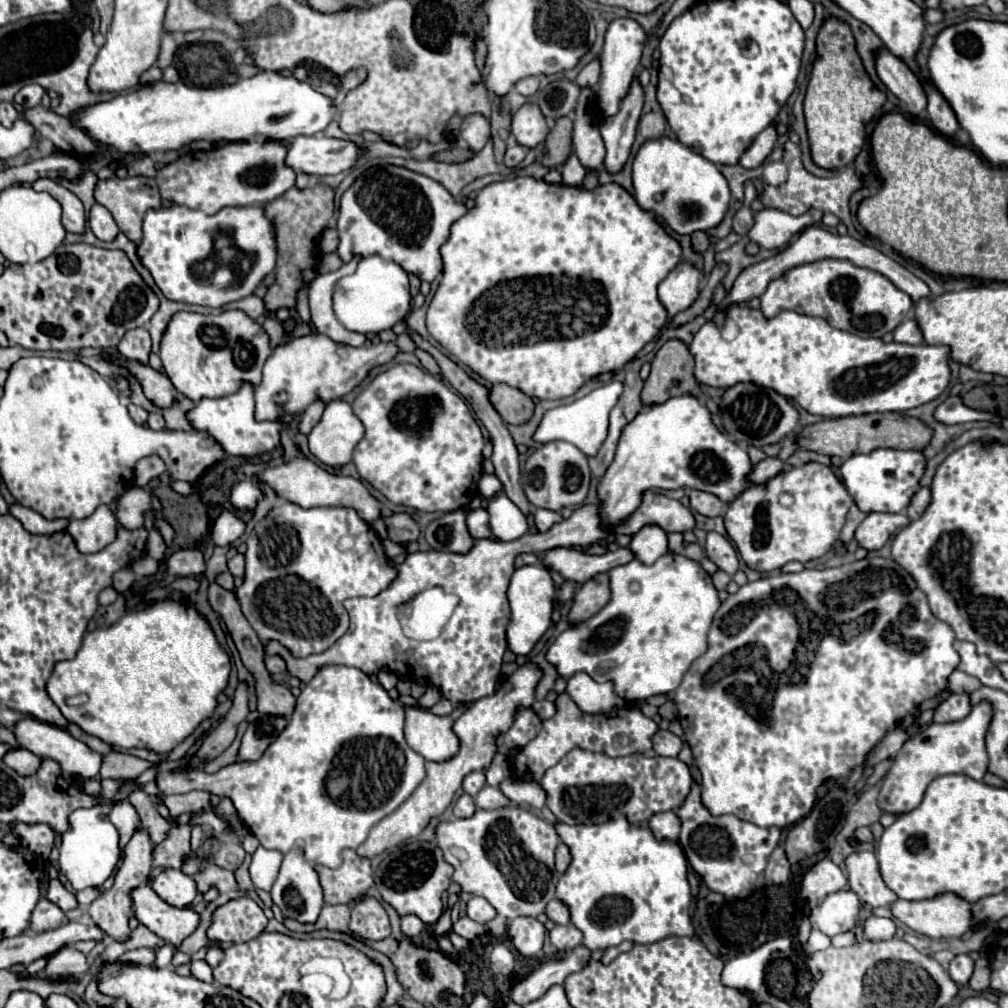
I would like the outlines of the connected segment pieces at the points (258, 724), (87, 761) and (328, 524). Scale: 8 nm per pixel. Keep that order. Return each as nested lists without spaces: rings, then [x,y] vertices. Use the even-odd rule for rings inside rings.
[[[255,713],[251,717],[257,717],[257,719],[249,721],[249,725],[247,725],[237,761],[261,759],[261,755],[267,751],[267,747],[287,727],[287,719],[283,719],[283,717],[265,717],[265,715],[255,715]]]
[[[25,717],[25,719],[21,719],[21,721],[17,723],[15,735],[17,735],[17,741],[19,741],[21,747],[29,749],[31,753],[35,753],[35,755],[41,757],[41,759],[55,759],[55,761],[61,765],[63,773],[67,773],[67,775],[79,775],[79,777],[83,777],[83,779],[91,779],[91,777],[95,777],[95,775],[99,773],[99,769],[101,769],[103,755],[91,751],[85,743],[77,741],[75,737],[71,737],[71,735],[69,735],[65,729],[61,729],[61,727],[43,723],[43,721],[35,719],[35,717]]]
[[[283,503],[267,513],[247,537],[245,579],[237,589],[237,599],[245,619],[251,623],[261,641],[277,639],[295,657],[307,657],[327,651],[349,629],[349,613],[343,601],[349,597],[373,597],[389,587],[397,569],[387,563],[381,539],[355,509],[313,507],[303,509],[295,503]]]

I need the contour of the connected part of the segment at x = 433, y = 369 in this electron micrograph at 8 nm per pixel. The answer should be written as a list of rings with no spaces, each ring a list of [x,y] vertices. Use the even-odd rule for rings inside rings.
[[[415,349],[415,355],[421,359],[423,367],[425,367],[433,377],[437,377],[437,379],[441,379],[441,377],[443,377],[443,373],[441,373],[441,369],[439,369],[437,361],[435,361],[429,353],[425,353],[425,351],[421,351],[421,349]]]

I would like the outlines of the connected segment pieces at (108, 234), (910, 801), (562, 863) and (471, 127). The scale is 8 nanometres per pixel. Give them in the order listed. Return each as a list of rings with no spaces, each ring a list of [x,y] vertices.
[[[95,203],[89,211],[89,225],[91,225],[91,231],[95,233],[95,237],[101,241],[113,241],[119,233],[119,227],[117,227],[113,215],[99,203]]]
[[[979,703],[965,719],[955,723],[943,723],[943,725],[931,723],[927,729],[907,739],[901,751],[897,753],[897,757],[893,759],[887,777],[883,779],[881,793],[879,793],[879,807],[885,813],[893,813],[893,815],[903,815],[913,811],[921,803],[927,785],[941,775],[961,773],[975,781],[981,781],[989,765],[989,757],[985,751],[985,733],[989,721],[991,721],[991,705]]]
[[[565,843],[557,845],[557,853],[555,853],[555,863],[557,863],[557,871],[563,873],[569,867],[569,847]]]
[[[465,117],[463,121],[467,121],[467,145],[471,151],[481,151],[485,147],[485,143],[489,141],[489,123],[485,117]]]

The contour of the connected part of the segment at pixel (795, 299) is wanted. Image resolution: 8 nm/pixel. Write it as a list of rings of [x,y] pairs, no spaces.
[[[823,259],[823,261],[813,261],[807,265],[793,267],[783,277],[771,281],[759,299],[761,299],[761,313],[767,319],[775,317],[785,309],[791,309],[801,315],[821,315],[825,321],[829,321],[829,325],[841,331],[849,331],[857,337],[883,337],[885,333],[891,333],[899,323],[907,319],[913,307],[911,297],[905,291],[897,289],[885,275],[871,269],[857,267],[847,259]]]

